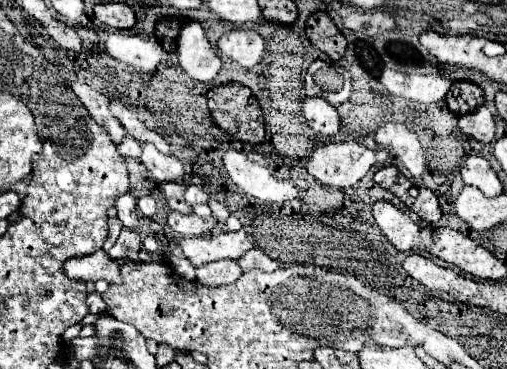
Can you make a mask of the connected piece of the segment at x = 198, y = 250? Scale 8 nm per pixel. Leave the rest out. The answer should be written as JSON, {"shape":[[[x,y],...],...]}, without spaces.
{"shape":[[[227,231],[211,237],[191,237],[191,239],[173,239],[181,247],[183,255],[189,259],[193,267],[199,267],[209,261],[219,259],[239,259],[253,243],[247,239],[247,233]]]}

